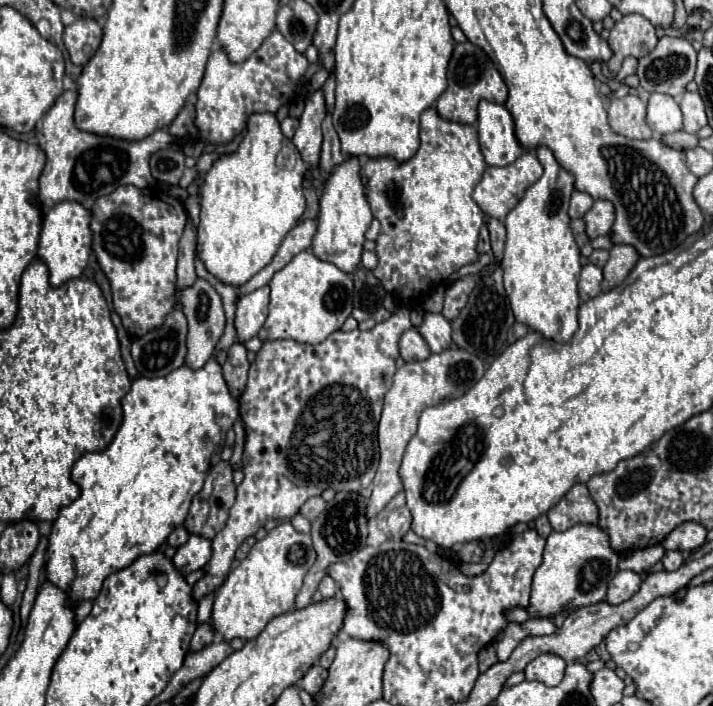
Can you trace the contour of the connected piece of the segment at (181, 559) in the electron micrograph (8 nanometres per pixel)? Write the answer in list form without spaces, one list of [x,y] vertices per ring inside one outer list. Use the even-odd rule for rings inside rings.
[[[192,534],[184,546],[180,546],[172,558],[176,570],[186,576],[194,570],[200,570],[212,556],[212,542],[208,538],[196,538]]]

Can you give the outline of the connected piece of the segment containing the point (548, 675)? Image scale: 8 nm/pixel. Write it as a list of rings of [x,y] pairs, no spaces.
[[[540,654],[526,666],[526,678],[544,682],[546,686],[556,686],[562,682],[566,662],[556,654]]]

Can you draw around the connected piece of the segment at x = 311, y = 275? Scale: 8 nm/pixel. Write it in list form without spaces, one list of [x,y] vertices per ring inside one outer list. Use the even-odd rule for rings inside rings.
[[[310,250],[294,256],[290,264],[286,264],[272,276],[268,286],[268,318],[258,334],[262,342],[292,338],[304,344],[320,344],[332,332],[340,330],[340,326],[352,312],[352,276],[344,274],[330,262],[318,260]]]

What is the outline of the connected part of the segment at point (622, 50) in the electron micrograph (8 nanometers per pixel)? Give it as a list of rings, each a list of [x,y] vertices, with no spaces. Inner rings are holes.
[[[628,14],[620,22],[614,24],[608,36],[608,44],[612,50],[612,58],[608,60],[608,68],[616,74],[626,56],[642,58],[650,54],[658,42],[654,26],[640,14]]]

